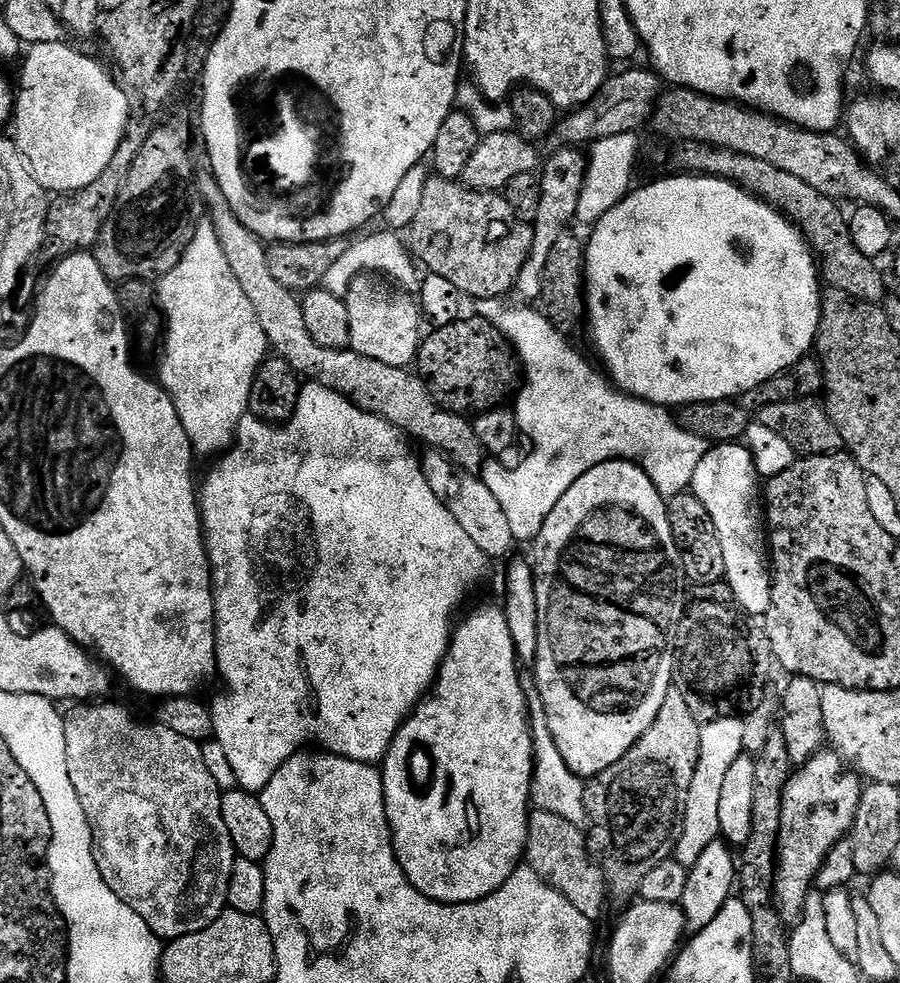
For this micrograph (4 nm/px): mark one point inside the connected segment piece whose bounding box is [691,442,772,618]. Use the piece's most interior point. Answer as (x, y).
(726, 482)

